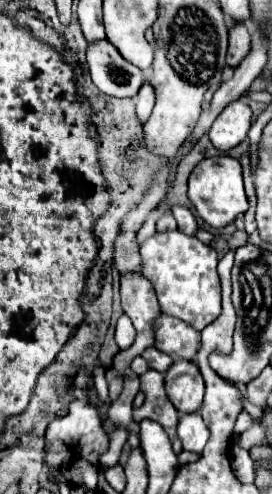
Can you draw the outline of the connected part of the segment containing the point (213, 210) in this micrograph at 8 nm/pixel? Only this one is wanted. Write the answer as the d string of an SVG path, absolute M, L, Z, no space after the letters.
M220 155L220 157L200 161L190 175L188 197L194 203L198 215L212 227L226 227L238 215L246 213L248 199L246 199L246 193L244 193L242 167L240 167L238 159L228 157L228 155Z

